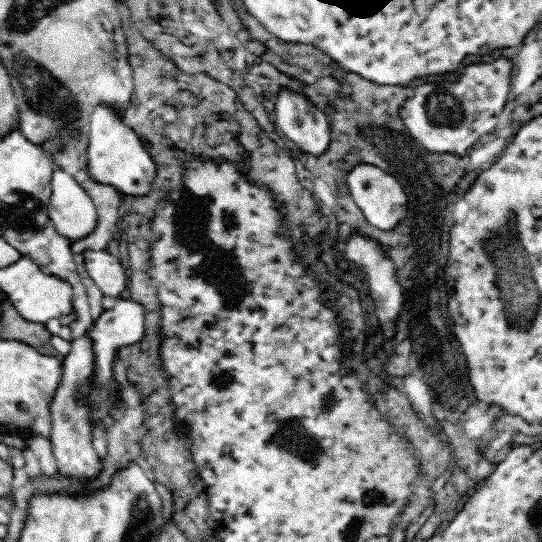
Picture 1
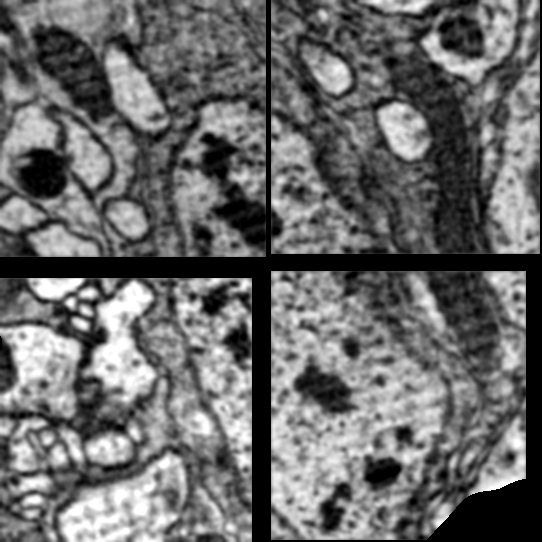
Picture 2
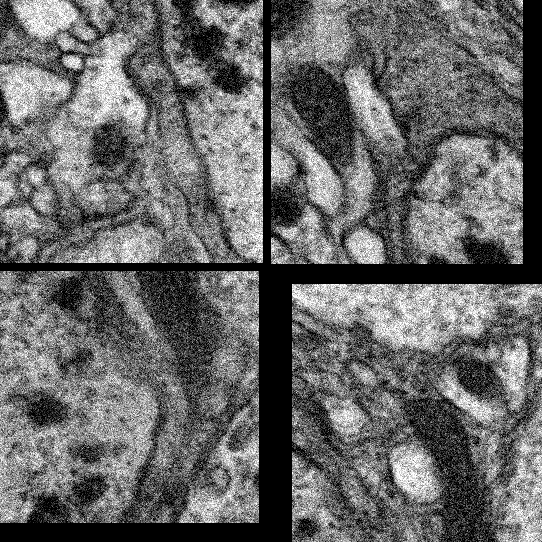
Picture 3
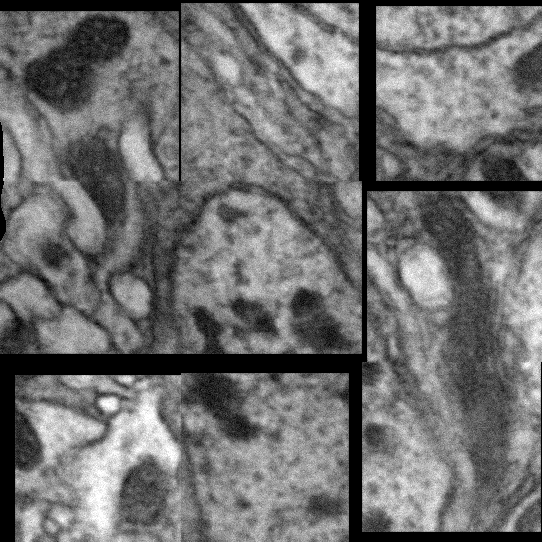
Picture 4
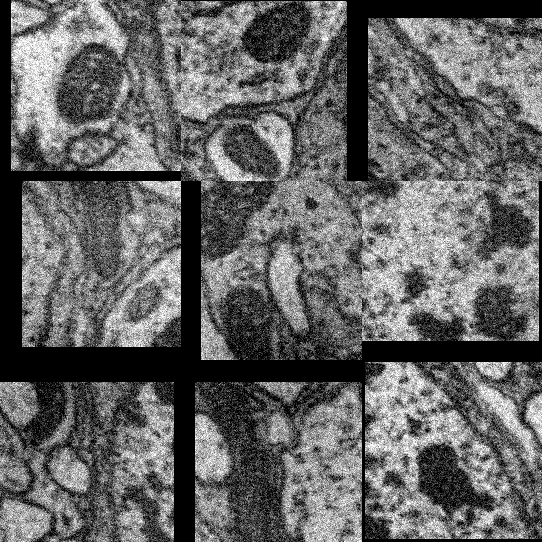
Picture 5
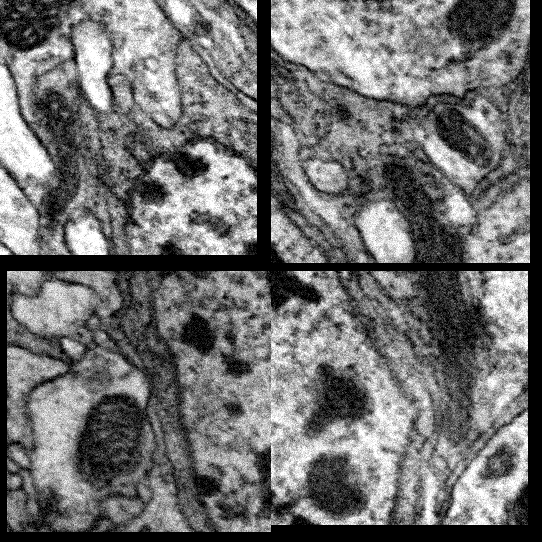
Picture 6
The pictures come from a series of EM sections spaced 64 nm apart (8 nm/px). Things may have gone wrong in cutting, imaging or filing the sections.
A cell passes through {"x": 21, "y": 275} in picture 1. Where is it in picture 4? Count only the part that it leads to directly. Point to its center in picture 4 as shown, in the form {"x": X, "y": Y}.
{"x": 67, "y": 342}

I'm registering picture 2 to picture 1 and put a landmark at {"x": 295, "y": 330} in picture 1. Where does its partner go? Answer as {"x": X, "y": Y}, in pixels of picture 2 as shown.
{"x": 312, "y": 276}

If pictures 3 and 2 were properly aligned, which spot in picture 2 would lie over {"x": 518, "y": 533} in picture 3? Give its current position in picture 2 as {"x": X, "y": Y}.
{"x": 513, "y": 197}

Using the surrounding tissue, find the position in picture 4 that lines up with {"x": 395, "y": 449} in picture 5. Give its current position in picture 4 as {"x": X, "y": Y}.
{"x": 265, "y": 294}

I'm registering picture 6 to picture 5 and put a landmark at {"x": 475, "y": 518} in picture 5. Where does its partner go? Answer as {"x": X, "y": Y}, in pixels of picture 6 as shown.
{"x": 302, "y": 312}

